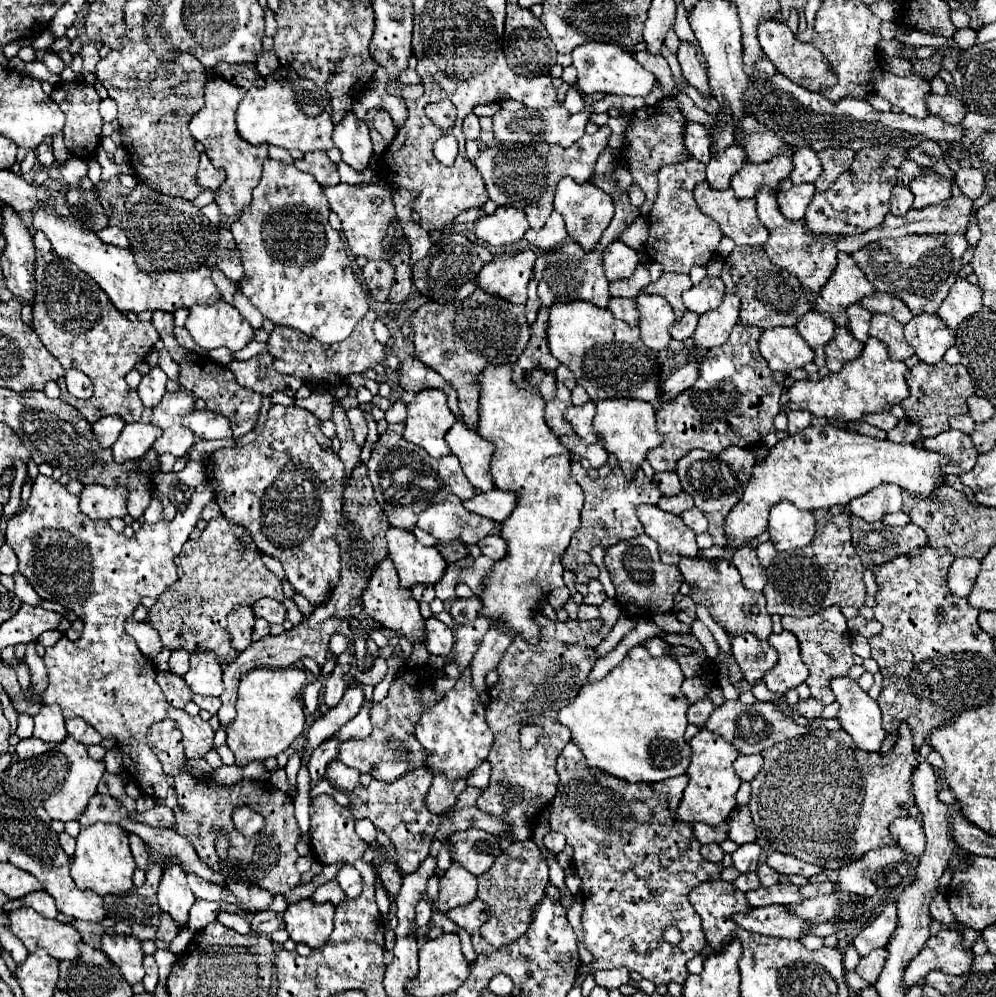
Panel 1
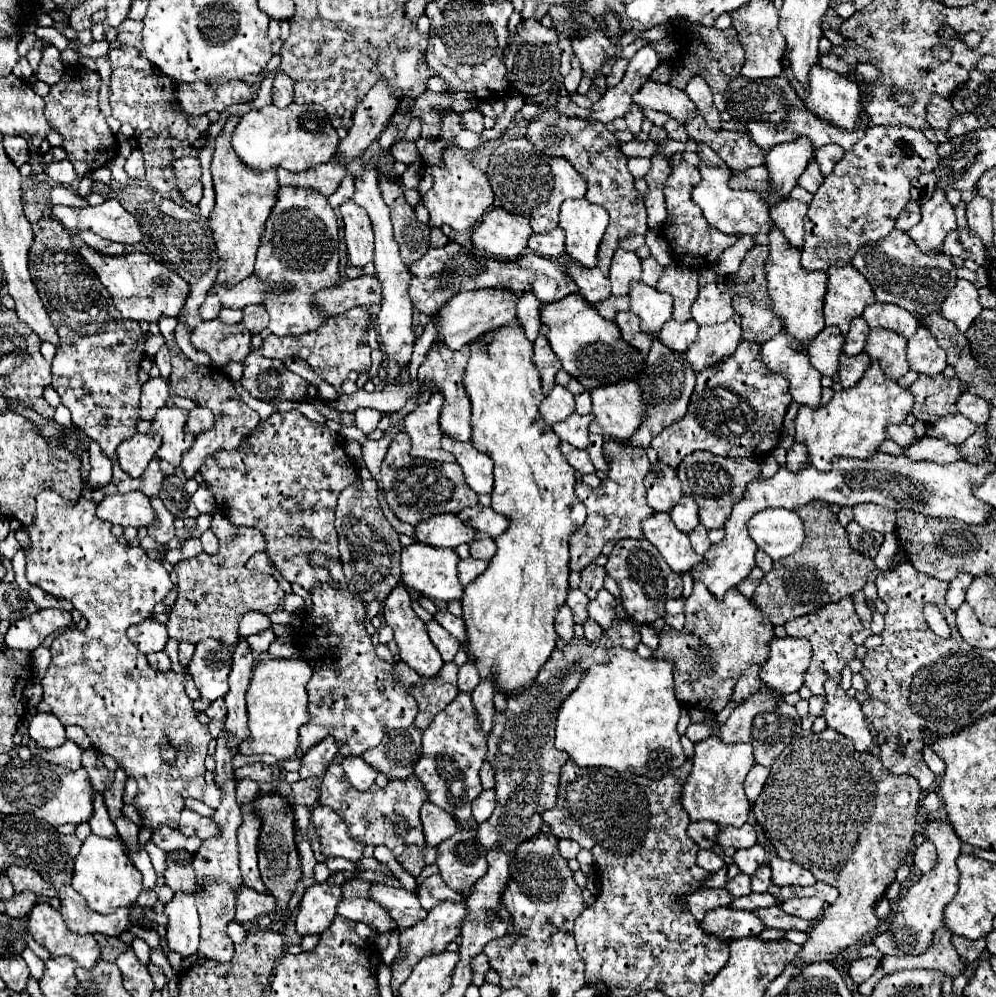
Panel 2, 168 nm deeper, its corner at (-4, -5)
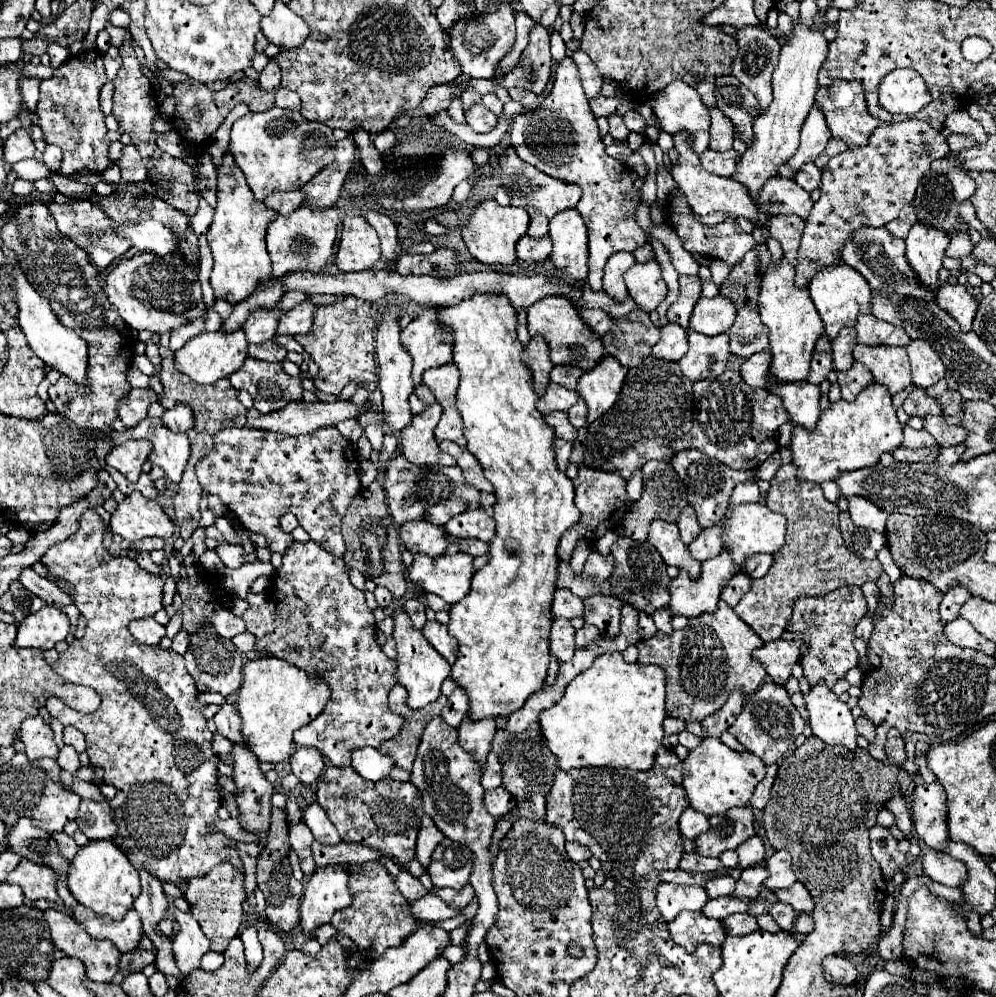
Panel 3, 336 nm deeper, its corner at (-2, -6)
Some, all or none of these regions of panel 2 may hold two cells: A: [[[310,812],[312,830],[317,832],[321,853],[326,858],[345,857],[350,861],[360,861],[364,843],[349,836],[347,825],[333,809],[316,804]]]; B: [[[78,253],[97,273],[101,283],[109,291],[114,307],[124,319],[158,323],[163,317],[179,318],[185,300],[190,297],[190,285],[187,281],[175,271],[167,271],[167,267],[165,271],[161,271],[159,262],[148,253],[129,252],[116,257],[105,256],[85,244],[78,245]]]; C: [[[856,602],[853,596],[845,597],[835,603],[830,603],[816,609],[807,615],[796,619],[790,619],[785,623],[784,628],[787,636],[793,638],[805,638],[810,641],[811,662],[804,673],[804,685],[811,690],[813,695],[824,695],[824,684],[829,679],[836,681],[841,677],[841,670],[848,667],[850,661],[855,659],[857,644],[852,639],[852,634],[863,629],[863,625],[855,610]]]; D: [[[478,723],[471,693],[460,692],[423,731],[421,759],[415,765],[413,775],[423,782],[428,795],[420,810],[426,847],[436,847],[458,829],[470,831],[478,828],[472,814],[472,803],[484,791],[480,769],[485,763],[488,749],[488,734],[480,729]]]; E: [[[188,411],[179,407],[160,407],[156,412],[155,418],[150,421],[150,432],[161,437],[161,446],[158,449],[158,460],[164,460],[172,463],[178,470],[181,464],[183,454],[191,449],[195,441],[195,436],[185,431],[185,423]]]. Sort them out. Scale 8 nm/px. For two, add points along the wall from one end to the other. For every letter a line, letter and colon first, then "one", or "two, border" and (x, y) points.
A: one
B: one
C: one
D: two, border (427, 800), (437, 804), (446, 811), (459, 828)
E: one

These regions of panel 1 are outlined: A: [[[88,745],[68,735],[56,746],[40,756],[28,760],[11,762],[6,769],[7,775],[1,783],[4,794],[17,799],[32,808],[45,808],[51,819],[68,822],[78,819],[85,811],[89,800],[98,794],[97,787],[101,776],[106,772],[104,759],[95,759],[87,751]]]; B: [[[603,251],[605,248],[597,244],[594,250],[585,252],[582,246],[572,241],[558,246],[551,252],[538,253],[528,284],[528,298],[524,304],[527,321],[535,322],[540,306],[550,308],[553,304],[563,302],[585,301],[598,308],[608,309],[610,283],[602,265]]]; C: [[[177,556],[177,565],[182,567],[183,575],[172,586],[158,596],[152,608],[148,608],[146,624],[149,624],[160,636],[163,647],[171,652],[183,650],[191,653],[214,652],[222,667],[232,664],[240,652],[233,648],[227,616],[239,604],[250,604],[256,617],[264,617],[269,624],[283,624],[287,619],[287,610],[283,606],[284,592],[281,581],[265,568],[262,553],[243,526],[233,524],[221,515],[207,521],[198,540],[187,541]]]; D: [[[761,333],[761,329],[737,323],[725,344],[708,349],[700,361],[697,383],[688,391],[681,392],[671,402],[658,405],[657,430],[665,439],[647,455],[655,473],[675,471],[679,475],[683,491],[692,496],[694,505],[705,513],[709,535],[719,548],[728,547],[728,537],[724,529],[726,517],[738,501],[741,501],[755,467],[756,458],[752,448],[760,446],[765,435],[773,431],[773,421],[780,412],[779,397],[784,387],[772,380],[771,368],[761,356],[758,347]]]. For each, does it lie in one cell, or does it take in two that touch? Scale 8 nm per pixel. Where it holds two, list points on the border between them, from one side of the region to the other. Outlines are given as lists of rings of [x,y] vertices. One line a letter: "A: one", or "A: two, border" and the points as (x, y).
A: one
B: two, border (531, 278), (536, 282), (537, 297), (542, 305)
C: two, border (282, 603), (265, 596), (257, 599), (252, 605)
D: two, border (751, 449), (736, 445), (729, 445), (717, 453), (691, 449), (676, 462), (675, 470)

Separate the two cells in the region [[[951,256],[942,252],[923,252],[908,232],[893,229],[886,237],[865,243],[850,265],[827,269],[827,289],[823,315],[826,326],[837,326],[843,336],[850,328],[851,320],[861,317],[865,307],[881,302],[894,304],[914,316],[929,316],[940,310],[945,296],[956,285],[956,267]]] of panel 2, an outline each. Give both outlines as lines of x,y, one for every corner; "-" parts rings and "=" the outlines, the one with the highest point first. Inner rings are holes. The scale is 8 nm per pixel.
895,228
886,237
865,243
850,264
869,281
876,302
898,305
914,316
929,316
940,310
945,296
956,285
956,267
951,260
942,252
921,251
908,232
=
853,264
827,269
826,275
824,322
826,326
837,326
844,336
851,320
861,317
865,307
876,303
875,292

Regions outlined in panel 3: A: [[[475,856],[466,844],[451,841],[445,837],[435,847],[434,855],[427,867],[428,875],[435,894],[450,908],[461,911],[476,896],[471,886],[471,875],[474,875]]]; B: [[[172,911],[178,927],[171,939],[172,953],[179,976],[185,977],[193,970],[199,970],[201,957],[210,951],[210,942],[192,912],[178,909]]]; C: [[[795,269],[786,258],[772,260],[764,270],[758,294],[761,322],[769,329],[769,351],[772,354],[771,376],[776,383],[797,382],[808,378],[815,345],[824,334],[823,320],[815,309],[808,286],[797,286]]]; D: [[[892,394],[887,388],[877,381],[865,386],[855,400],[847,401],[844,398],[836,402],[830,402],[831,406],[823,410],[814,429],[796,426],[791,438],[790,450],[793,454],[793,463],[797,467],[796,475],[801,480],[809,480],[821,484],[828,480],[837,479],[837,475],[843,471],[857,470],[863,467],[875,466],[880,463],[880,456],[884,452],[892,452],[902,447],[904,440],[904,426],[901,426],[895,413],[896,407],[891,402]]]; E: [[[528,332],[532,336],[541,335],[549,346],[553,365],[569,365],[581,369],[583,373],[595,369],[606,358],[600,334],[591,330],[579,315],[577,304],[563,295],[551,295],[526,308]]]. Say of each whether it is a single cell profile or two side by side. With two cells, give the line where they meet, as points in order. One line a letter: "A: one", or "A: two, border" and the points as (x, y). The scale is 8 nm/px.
A: two, border (470, 883), (465, 884), (460, 889), (447, 886), (434, 887)
B: one
C: one
D: one
E: one

